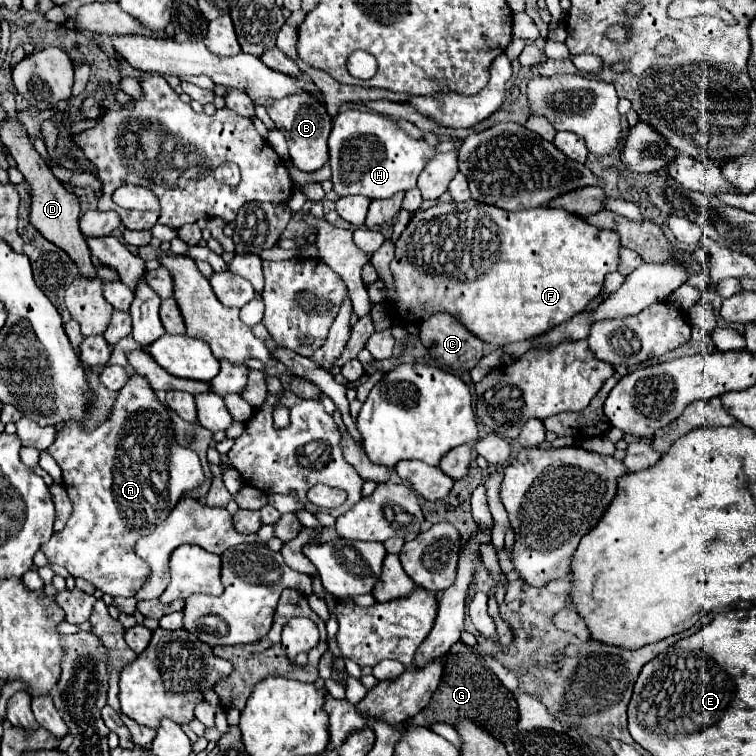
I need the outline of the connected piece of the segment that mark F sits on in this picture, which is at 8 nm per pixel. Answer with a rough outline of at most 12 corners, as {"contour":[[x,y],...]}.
{"contour":[[439,203],[395,243],[399,321],[537,337],[619,267],[565,209]]}

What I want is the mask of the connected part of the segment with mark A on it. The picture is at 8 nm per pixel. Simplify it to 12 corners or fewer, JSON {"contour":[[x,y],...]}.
{"contour":[[137,373],[109,421],[47,453],[73,513],[41,547],[111,597],[135,543],[205,481]]}

